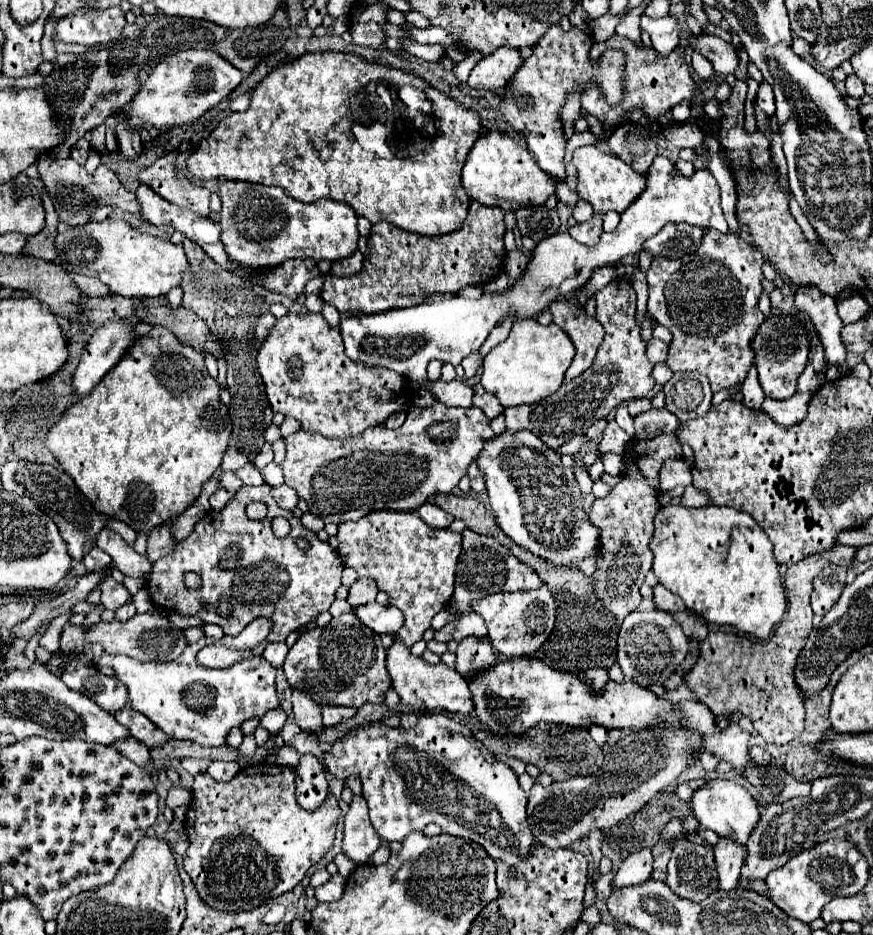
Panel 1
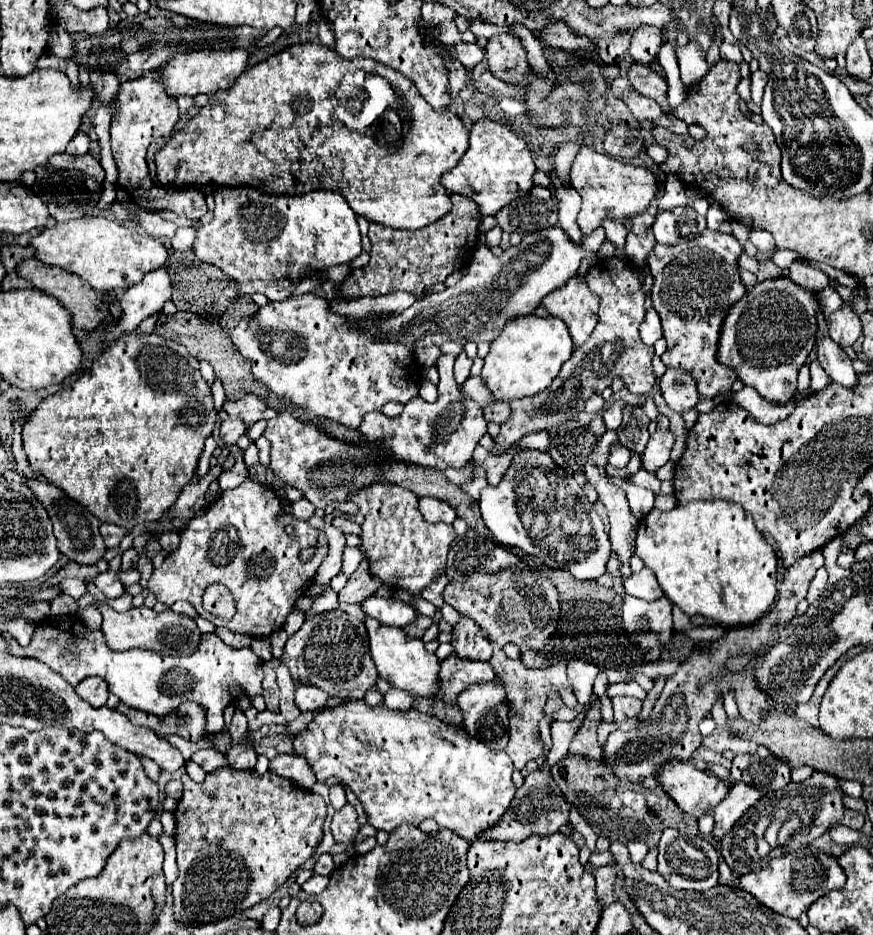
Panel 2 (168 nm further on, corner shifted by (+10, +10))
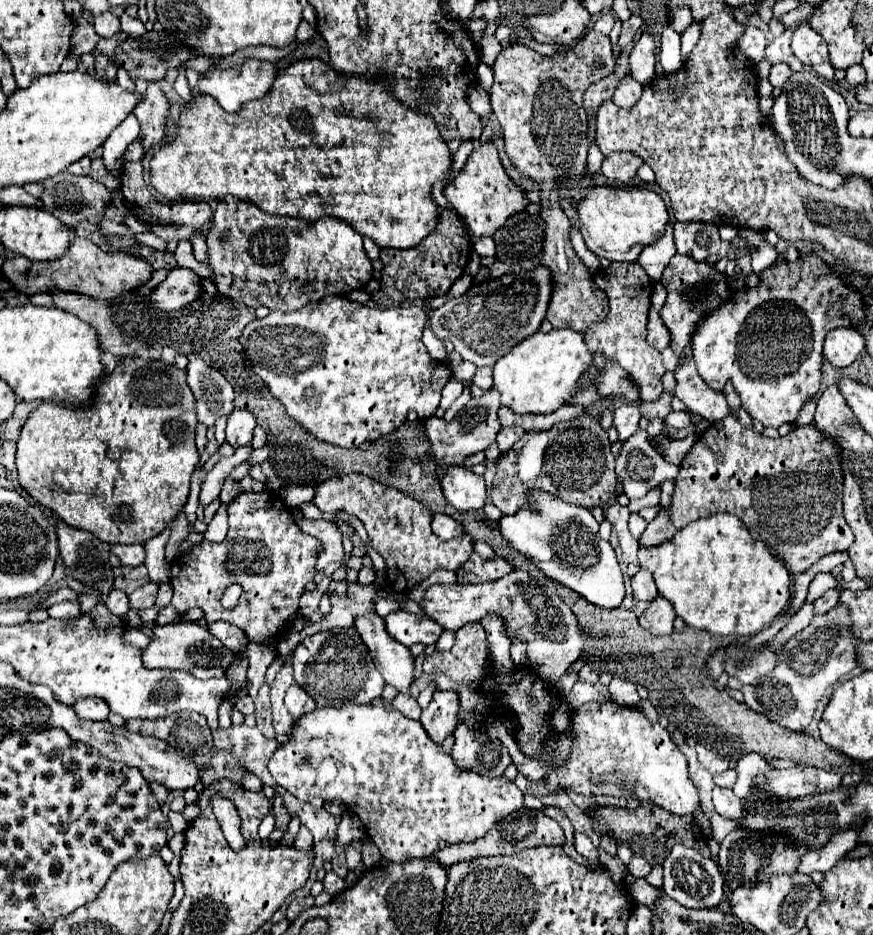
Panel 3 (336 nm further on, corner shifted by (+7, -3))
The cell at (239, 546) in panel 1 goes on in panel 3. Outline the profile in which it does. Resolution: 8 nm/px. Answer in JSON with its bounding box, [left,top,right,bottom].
[170,491,322,643]

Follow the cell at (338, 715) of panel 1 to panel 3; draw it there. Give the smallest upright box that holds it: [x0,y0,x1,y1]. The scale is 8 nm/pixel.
[284,683,316,719]

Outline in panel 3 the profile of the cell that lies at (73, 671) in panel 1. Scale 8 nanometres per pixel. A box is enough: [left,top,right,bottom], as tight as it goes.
[74,697,110,721]

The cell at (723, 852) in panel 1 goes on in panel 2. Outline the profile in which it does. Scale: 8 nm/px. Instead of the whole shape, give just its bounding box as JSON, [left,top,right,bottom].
[713,782,763,842]

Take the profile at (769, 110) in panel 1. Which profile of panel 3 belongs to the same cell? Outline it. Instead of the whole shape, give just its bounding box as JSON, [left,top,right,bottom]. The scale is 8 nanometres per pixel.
[768,63,792,87]

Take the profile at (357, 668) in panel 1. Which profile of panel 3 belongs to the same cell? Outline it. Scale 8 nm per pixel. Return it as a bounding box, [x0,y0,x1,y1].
[292,627,384,707]

